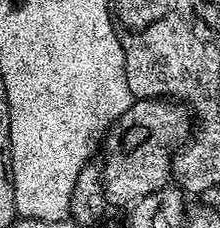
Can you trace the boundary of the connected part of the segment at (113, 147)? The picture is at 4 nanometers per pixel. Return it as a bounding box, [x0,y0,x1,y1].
[101,97,195,207]

